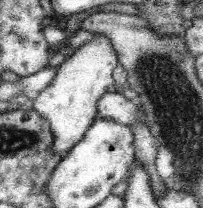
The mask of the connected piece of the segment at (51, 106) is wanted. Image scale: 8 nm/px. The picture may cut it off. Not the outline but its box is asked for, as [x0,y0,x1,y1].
[33,33,118,158]

